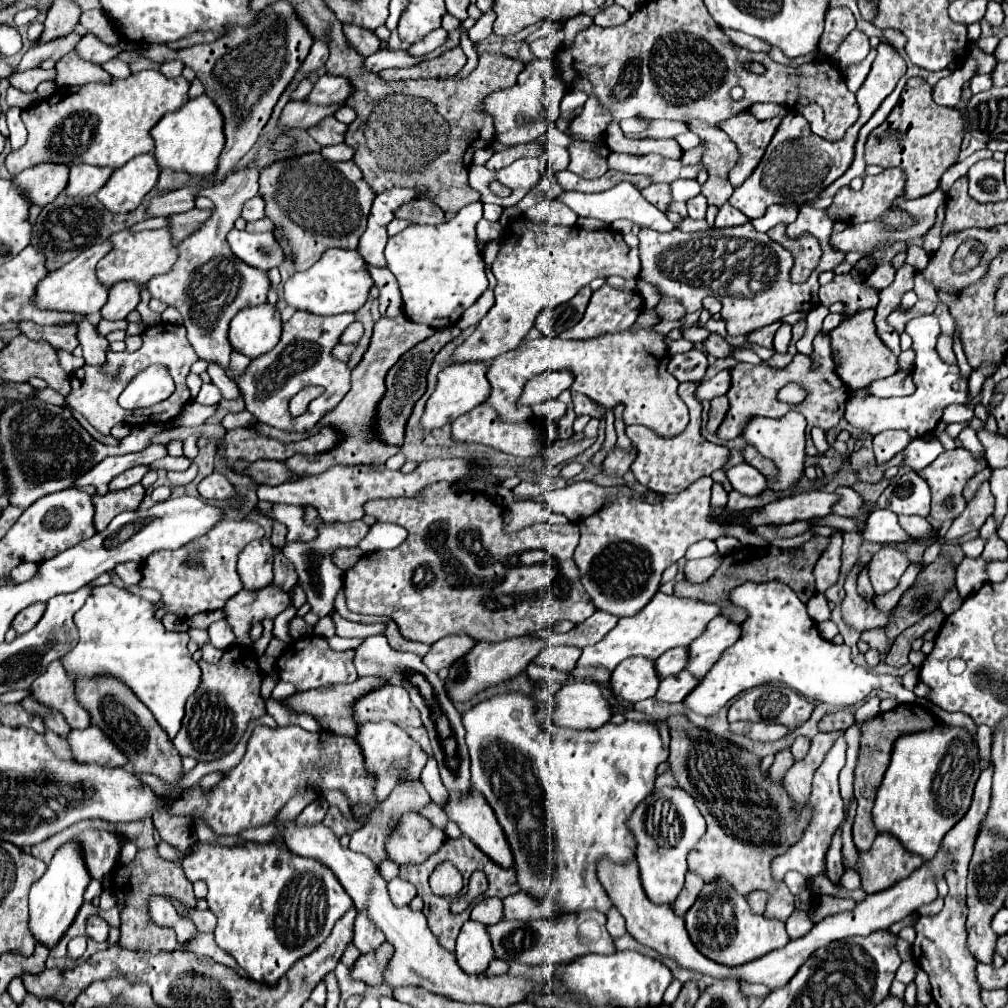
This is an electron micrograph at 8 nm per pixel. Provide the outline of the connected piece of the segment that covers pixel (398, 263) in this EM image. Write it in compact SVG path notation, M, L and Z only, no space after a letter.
M475 202L471 206L461 208L455 218L435 224L435 226L407 226L403 232L389 238L385 248L385 258L389 270L395 274L401 296L403 296L403 310L405 314L419 324L429 324L433 328L441 328L445 324L457 324L461 314L477 302L477 298L487 290L487 274L485 274L485 262L477 248L477 222L483 218L481 202Z

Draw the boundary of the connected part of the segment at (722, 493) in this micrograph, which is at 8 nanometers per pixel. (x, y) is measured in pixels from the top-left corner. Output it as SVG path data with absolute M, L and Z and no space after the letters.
M715 482L713 484L713 496L711 496L711 506L713 508L719 508L719 506L725 506L727 504L727 498L729 498L729 492L723 488L721 482Z

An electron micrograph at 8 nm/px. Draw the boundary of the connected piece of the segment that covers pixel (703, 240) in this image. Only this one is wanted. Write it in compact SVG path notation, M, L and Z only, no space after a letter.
M803 206L803 210L799 210L799 212L801 212L801 218L795 224L791 224L791 238L799 238L803 232L811 232L813 236L817 236L817 240L823 248L823 256L821 256L819 266L809 276L809 280L803 284L793 284L789 280L789 270L793 266L791 254L787 250L783 250L779 244L775 244L767 234L759 234L753 226L709 228L703 232L679 232L675 228L669 234L659 234L655 230L641 230L639 232L639 256L641 256L643 270L641 270L639 280L657 288L661 296L677 298L685 306L687 312L699 310L701 300L707 296L707 292L719 292L719 300L723 304L721 314L727 324L729 336L747 336L763 326L779 322L781 318L785 318L791 312L803 310L805 306L807 306L807 310L813 310L815 306L819 306L819 298L817 298L819 274L825 270L833 270L837 264L841 264L845 260L845 252L835 250L829 242L829 238L833 234L834 220L825 214L825 210L815 210L815 208Z

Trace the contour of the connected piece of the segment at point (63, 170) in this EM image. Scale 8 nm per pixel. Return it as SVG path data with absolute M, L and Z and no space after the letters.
M33 166L13 178L15 186L27 196L31 204L47 206L67 186L67 166Z

